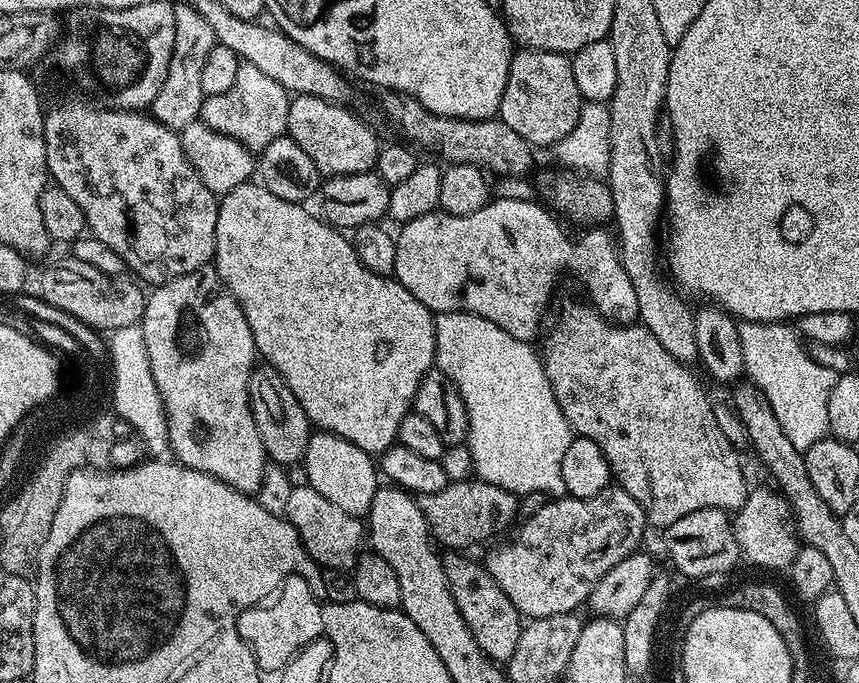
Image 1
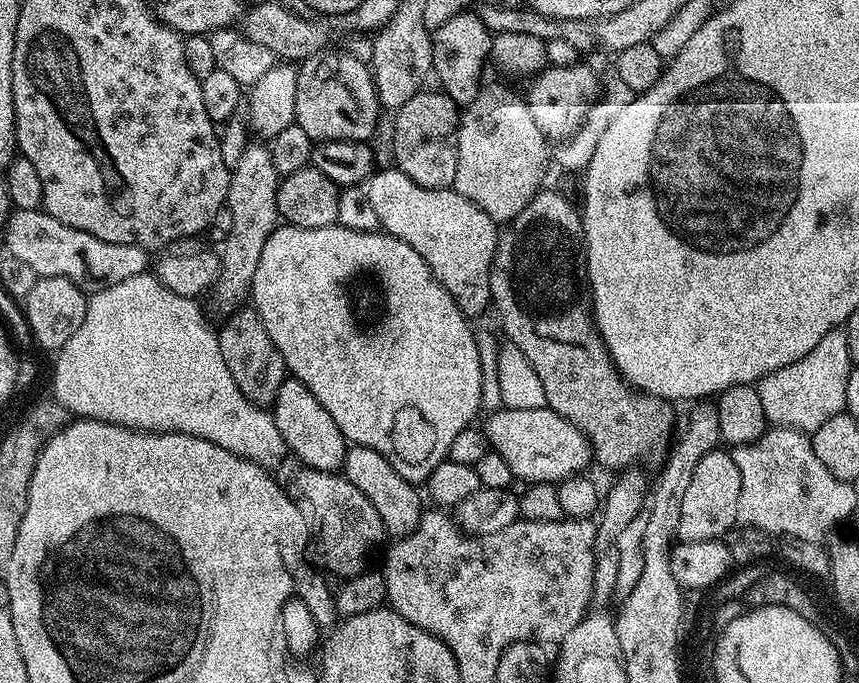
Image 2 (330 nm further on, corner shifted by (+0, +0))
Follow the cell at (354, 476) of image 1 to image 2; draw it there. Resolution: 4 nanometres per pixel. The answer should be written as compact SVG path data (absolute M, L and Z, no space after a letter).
M286 378L278 390L278 398L270 411L276 420L278 434L282 434L284 444L291 455L300 459L301 465L323 472L339 473L344 467L344 459L350 444L345 440L338 422L330 418L326 406L310 394L310 390L298 379Z

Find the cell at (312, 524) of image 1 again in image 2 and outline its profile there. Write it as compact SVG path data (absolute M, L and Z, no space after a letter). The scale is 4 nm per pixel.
M301 467L292 479L290 495L308 521L310 544L313 549L316 547L316 556L324 572L347 578L357 576L369 567L368 559L386 540L386 533L378 510L374 510L370 498L366 498L358 486L350 483L343 474Z

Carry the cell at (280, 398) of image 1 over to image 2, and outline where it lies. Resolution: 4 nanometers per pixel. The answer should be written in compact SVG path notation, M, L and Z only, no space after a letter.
M241 306L227 317L224 329L219 329L222 358L226 358L226 370L230 370L230 378L238 382L238 390L250 403L271 406L278 398L278 390L286 379L286 369L282 354L278 354L278 346L270 342L270 334L266 334L266 326L262 326L262 318L258 318L255 308Z

